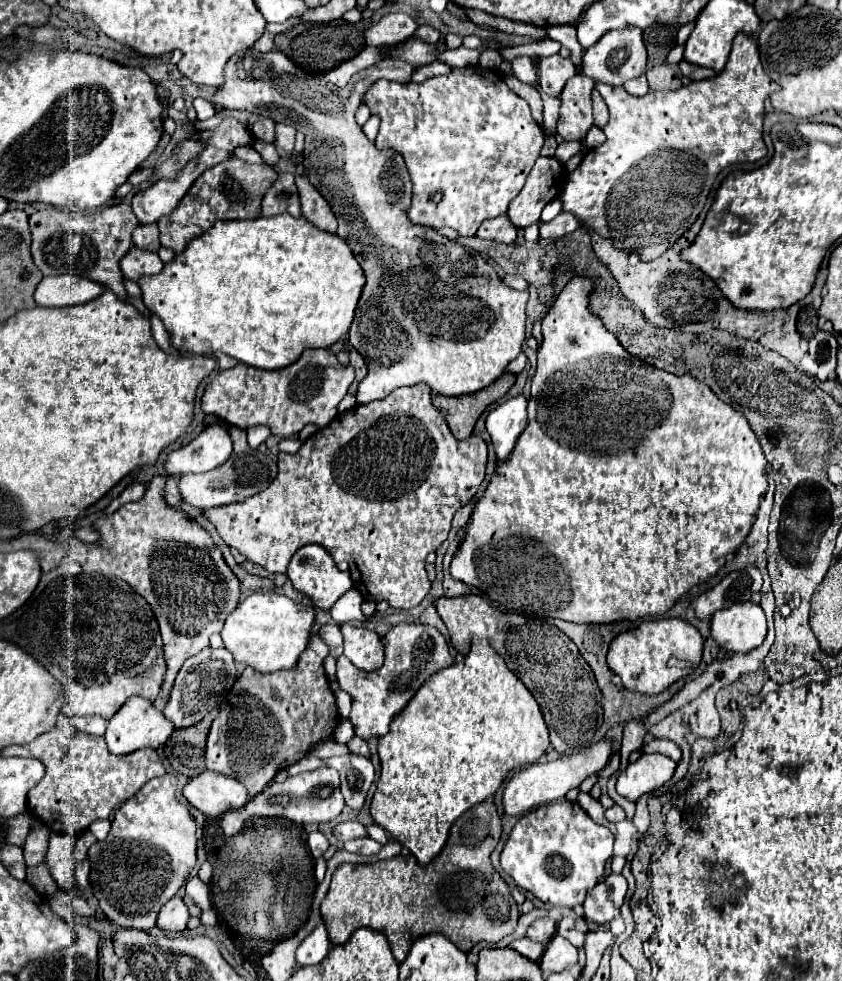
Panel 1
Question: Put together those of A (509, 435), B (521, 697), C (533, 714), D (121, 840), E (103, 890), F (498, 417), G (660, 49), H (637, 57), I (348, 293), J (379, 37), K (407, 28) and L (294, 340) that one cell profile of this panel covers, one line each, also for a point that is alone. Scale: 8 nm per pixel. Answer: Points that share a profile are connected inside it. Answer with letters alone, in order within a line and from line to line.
A F
B C
D E
G
H
I L
J K

